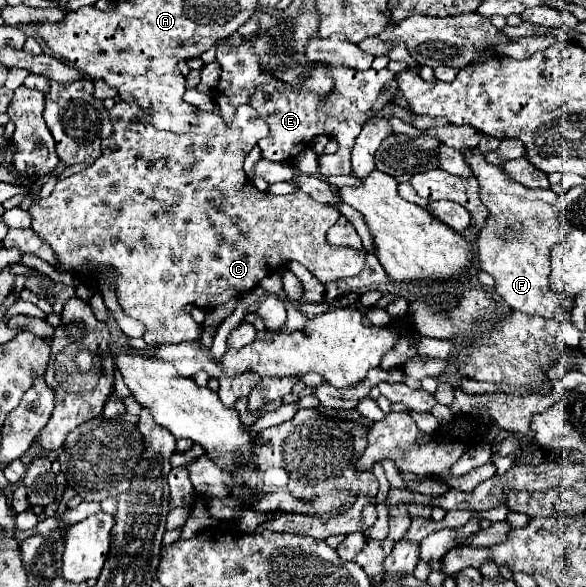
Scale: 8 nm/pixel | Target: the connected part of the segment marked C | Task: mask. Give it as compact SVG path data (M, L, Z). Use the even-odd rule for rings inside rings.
M118 101L108 113L110 113L110 123L114 125L114 133L106 141L102 141L102 157L98 161L94 161L94 165L90 165L86 171L70 175L66 179L60 179L56 183L54 191L48 197L32 203L32 207L28 211L32 215L32 229L34 229L34 233L38 233L38 237L42 237L42 241L46 241L52 247L52 251L56 253L58 263L54 265L54 269L58 273L82 273L84 281L88 285L96 285L100 293L102 293L104 285L114 285L116 298L120 301L120 307L128 315L132 315L132 319L140 319L146 325L144 339L146 339L146 343L150 347L166 343L166 341L181 343L198 339L204 327L197 324L190 314L184 313L184 305L196 305L196 307L206 309L208 313L212 313L214 309L218 309L220 305L228 303L230 299L240 299L246 291L254 289L266 275L272 275L272 273L280 271L282 265L286 265L290 261L300 261L322 283L330 283L330 281L338 281L338 279L344 279L344 277L352 277L352 275L362 271L366 255L368 255L366 249L338 249L338 245L326 245L326 233L340 217L338 209L334 209L330 205L318 205L314 199L310 199L302 191L300 193L290 193L290 195L262 193L262 191L258 191L254 187L252 179L248 179L244 175L244 169L242 169L244 155L248 153L248 149L252 149L268 133L266 121L262 121L250 105L240 105L236 115L234 115L234 121L230 121L230 123L224 123L216 115L206 113L200 121L208 121L208 133L194 131L194 133L186 133L186 135L176 135L176 133L166 133L166 131L154 129L146 121L144 113L136 105L130 105L126 101ZM90 261L108 263L108 265L112 265L112 269L118 275L104 273L98 267L88 267L86 263L90 263Z

